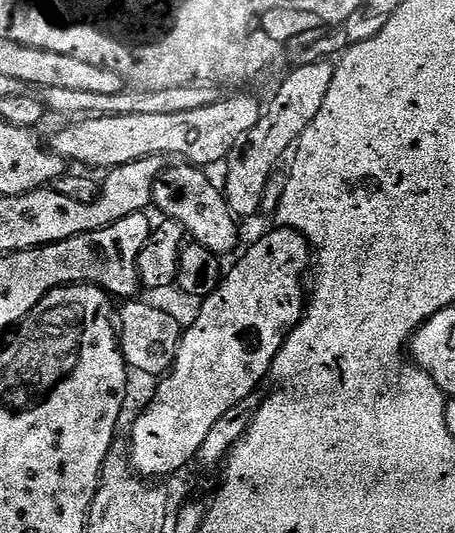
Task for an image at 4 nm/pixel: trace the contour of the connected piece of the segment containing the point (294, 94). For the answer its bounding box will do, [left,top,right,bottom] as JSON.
[223,59,334,218]

